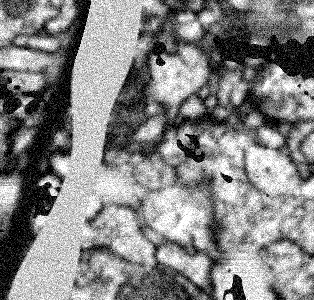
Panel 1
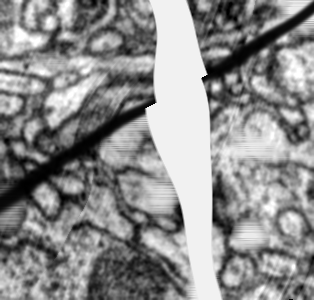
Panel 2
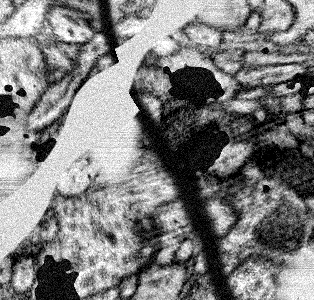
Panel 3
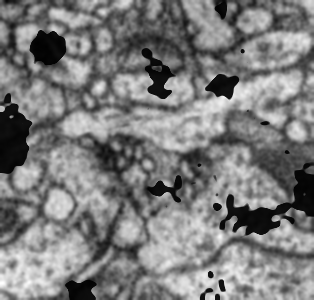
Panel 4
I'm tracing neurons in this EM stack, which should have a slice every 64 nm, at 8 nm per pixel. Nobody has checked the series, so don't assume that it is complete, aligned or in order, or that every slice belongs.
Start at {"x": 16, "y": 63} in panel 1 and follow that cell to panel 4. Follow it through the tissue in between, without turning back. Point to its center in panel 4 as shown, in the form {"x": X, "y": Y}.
{"x": 281, "y": 48}

